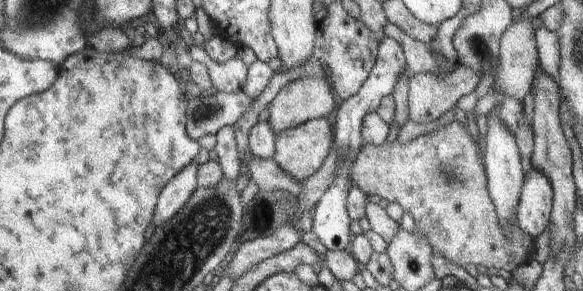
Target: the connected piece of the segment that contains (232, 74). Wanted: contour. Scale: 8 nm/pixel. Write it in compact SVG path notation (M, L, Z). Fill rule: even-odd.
M189 46L187 51L193 61L201 62L208 68L212 86L219 92L234 93L241 91L245 86L248 68L239 57L231 58L225 64L217 64L206 55L202 46Z

